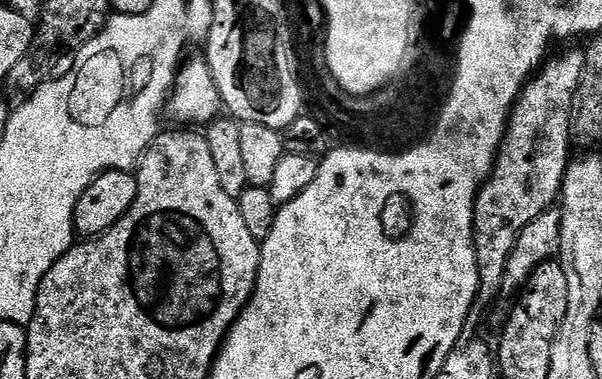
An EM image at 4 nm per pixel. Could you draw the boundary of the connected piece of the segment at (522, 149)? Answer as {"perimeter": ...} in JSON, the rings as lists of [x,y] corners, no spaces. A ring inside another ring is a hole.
{"perimeter":[[[564,52],[561,56],[545,59],[532,79],[525,84],[512,108],[512,117],[508,119],[508,131],[504,133],[504,141],[500,143],[500,153],[496,156],[496,165],[488,175],[488,180],[476,195],[476,221],[474,222],[474,246],[480,251],[480,256],[496,256],[492,264],[484,264],[484,280],[488,284],[480,287],[476,299],[480,304],[491,305],[496,300],[492,288],[496,288],[496,272],[500,268],[506,270],[506,262],[510,250],[514,250],[514,242],[518,242],[518,234],[526,222],[534,222],[538,214],[545,208],[555,205],[560,195],[560,187],[564,181],[564,171],[568,169],[570,153],[568,148],[572,143],[572,103],[582,78],[584,69],[584,53]]]}

